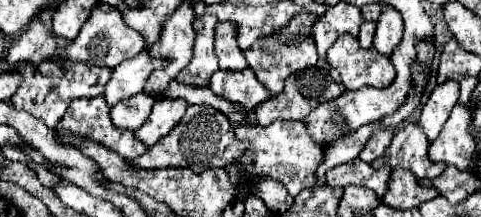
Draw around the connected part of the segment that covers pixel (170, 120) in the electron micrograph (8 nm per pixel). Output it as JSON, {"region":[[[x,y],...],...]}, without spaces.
{"region":[[[162,99],[154,103],[154,109],[146,123],[134,131],[134,135],[146,145],[152,147],[160,137],[170,133],[170,129],[182,119],[188,103],[182,99]]]}

